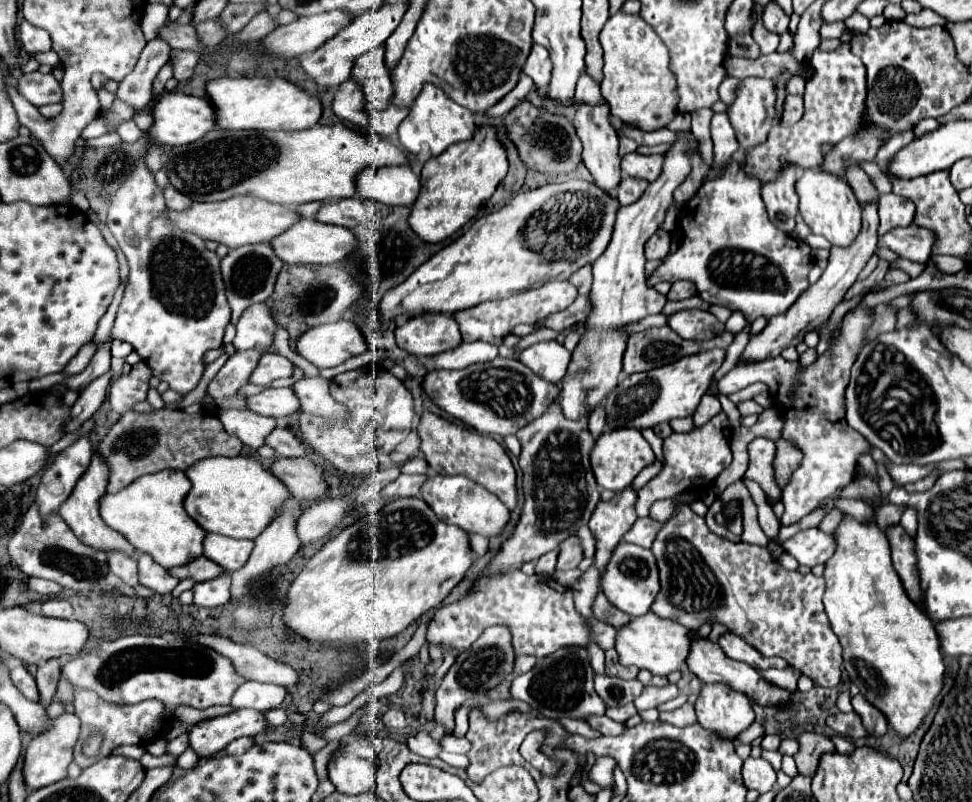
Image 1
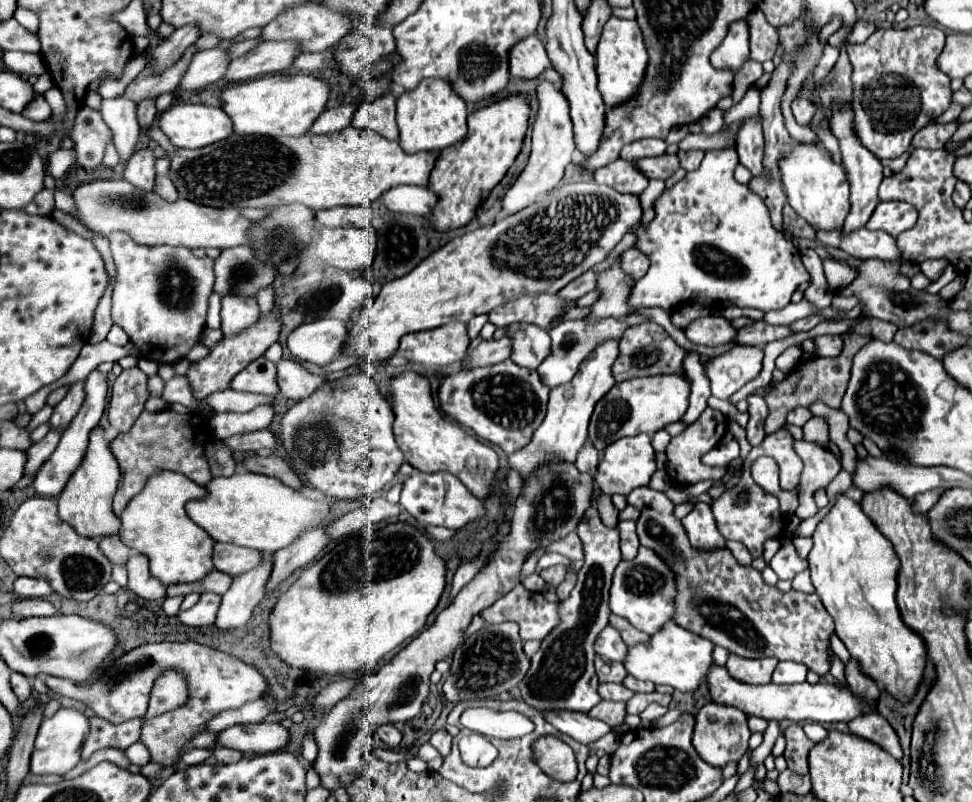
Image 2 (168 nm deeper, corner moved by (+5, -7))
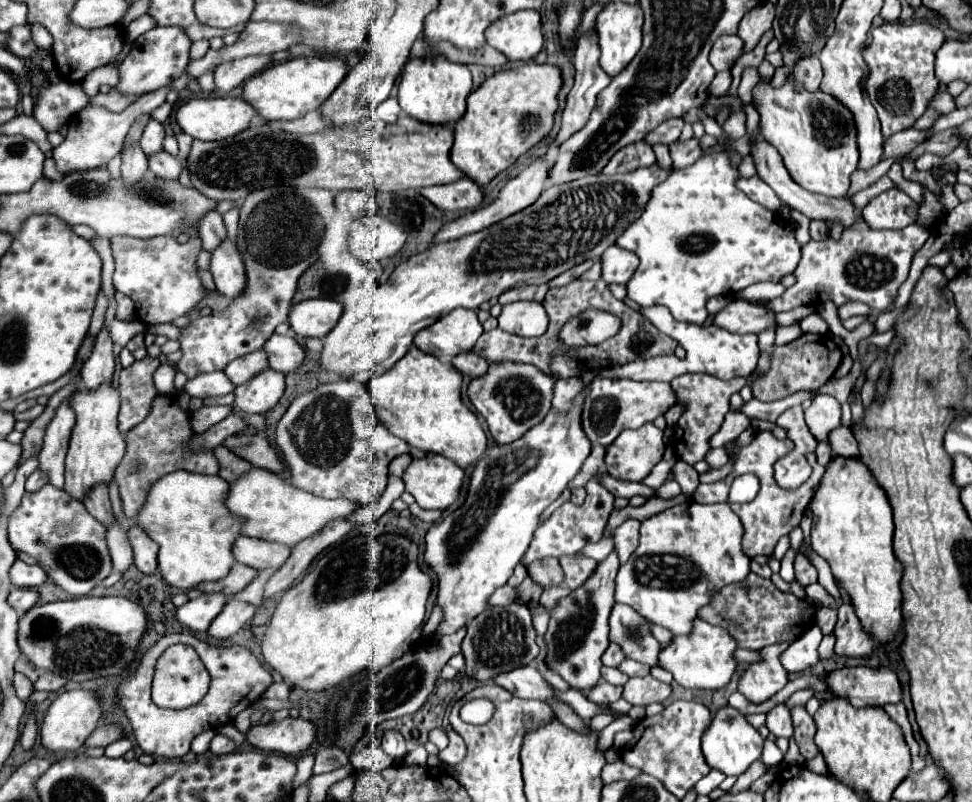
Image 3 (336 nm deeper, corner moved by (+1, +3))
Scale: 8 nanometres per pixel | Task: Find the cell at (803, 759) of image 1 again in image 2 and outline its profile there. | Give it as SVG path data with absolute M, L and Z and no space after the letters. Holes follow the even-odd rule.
M796 723L784 729L784 737L786 737L784 757L788 761L788 767L800 775L806 775L808 773L808 753L814 747L814 743L806 737L802 727Z

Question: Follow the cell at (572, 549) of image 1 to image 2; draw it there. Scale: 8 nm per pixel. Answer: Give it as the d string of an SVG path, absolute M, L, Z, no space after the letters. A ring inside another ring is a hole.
M558 565L558 567L548 567L548 569L542 569L540 571L540 577L546 581L546 583L550 583L550 585L560 585L562 581L564 581L564 577L566 577L566 569L562 567L562 565Z

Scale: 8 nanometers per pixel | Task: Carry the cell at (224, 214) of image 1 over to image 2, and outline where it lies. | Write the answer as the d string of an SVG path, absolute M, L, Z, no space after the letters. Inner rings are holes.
M124 179L84 183L72 191L72 199L76 205L76 219L88 225L88 229L100 237L122 231L138 245L182 245L188 249L226 249L250 243L246 241L246 229L252 225L252 221L244 219L238 209L214 209L188 199L176 199L174 203L168 203L154 191L140 191Z

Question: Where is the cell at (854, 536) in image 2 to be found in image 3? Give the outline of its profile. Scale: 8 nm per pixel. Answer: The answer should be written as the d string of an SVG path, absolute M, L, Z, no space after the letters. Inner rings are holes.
M838 457L822 475L810 511L814 519L810 533L812 549L828 561L838 587L850 597L862 629L876 637L880 645L892 643L902 635L900 577L904 569L892 549L894 523L886 493L862 461Z

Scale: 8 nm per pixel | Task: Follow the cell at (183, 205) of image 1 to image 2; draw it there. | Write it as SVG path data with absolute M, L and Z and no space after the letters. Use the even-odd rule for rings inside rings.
M156 175L154 193L158 193L166 201L176 201L178 199L178 191L176 191L176 187L174 187L174 183L168 175Z

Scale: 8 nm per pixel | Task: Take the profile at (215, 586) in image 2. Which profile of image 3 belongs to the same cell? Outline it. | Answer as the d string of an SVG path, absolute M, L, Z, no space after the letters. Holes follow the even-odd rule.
M234 563L234 567L230 569L230 573L218 581L206 581L200 583L196 589L200 591L220 591L224 595L234 595L238 591L242 591L252 579L256 577L256 571L252 567L246 567L242 563Z

